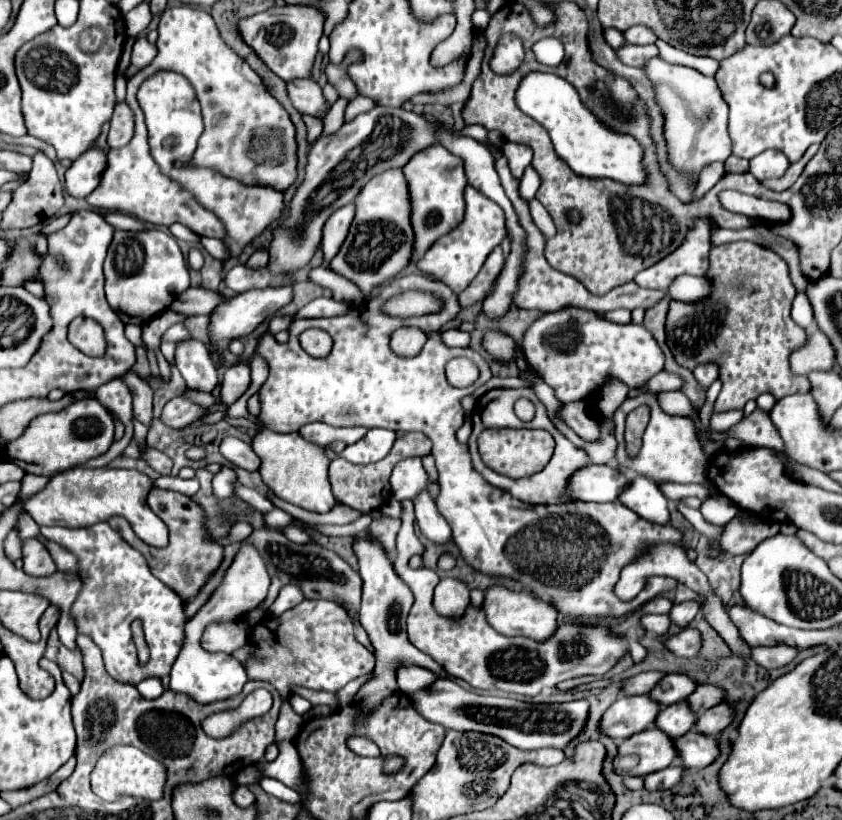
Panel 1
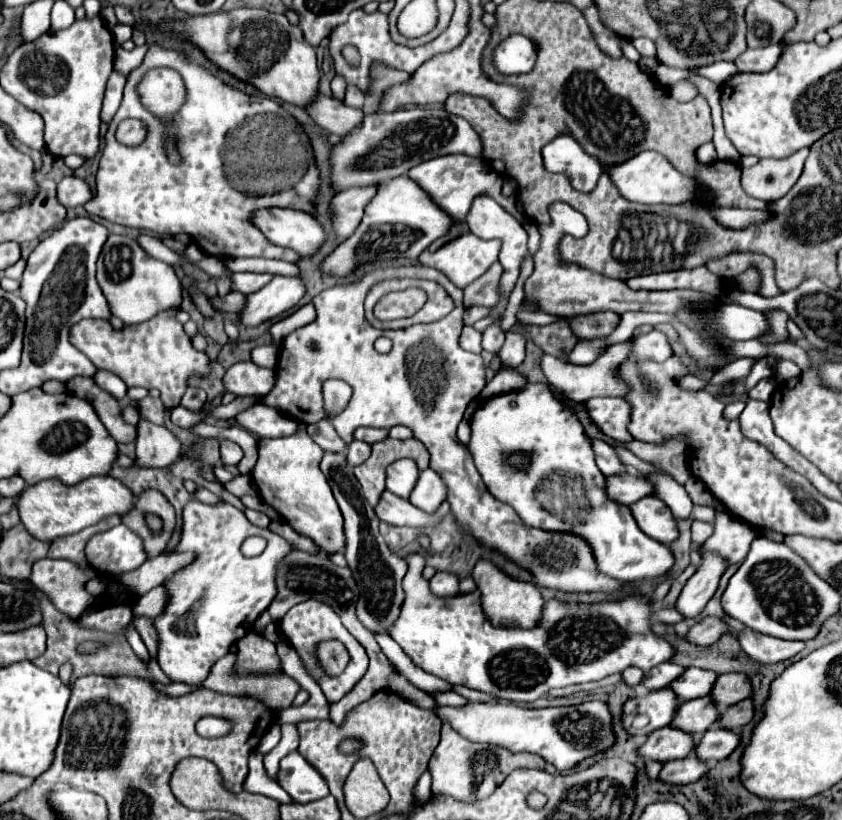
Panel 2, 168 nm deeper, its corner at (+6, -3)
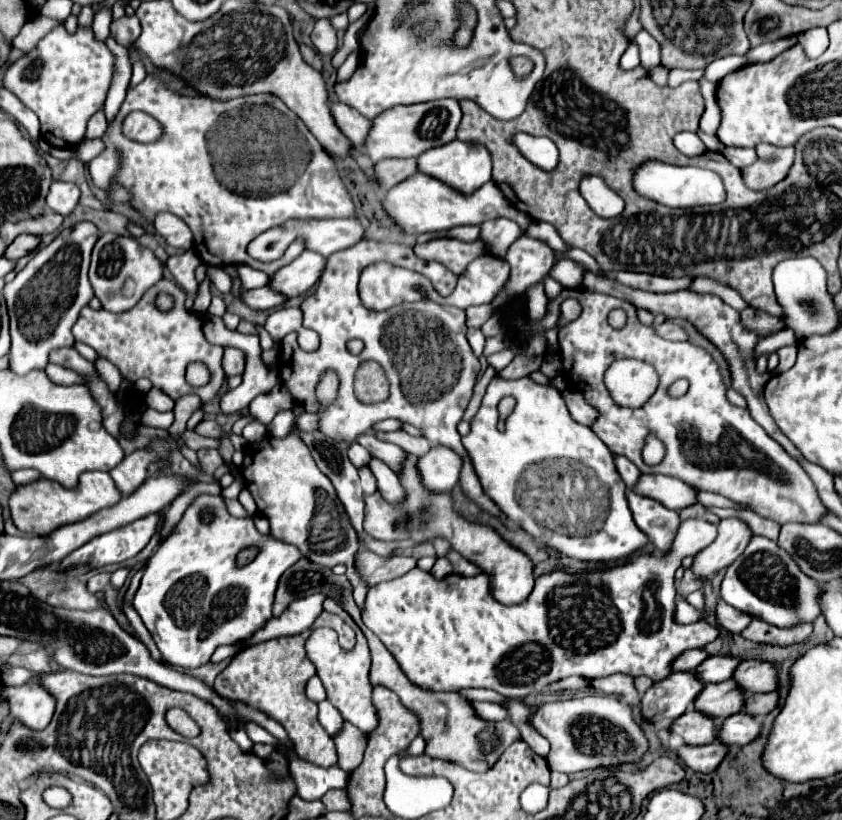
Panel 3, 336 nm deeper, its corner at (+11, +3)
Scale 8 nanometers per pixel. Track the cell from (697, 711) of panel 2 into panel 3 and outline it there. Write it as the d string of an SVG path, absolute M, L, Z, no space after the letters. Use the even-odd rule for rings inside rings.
M732 679L714 683L714 685L704 685L700 695L694 701L694 709L708 715L716 723L722 723L728 715L734 715L742 711L744 707L744 693Z

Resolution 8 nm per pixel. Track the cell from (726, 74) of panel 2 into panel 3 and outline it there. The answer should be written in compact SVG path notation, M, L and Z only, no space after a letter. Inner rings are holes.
M726 55L726 57L720 57L716 61L712 61L706 71L704 71L704 77L718 83L724 75L732 73L732 71L738 71L740 67L746 65L746 57L738 57L738 55Z

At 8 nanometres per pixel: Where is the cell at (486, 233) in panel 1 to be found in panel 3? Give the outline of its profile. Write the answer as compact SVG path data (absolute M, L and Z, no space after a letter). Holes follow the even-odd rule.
M432 239L424 245L416 245L414 253L420 259L442 263L454 275L462 275L478 255L486 253L486 245L482 241L466 243L460 239Z

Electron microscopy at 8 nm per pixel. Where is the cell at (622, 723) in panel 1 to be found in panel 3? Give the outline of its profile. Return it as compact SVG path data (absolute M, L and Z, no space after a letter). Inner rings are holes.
M670 673L666 679L654 683L640 699L642 717L650 723L662 719L678 719L692 707L696 695L702 691L702 681L690 673Z

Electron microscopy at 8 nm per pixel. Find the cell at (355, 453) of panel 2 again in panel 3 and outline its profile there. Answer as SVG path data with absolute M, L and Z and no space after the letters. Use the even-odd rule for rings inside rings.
M352 443L352 445L348 447L348 457L350 457L350 461L352 461L356 467L364 467L364 465L368 465L370 459L372 459L370 451L368 451L366 447L362 447L360 443Z

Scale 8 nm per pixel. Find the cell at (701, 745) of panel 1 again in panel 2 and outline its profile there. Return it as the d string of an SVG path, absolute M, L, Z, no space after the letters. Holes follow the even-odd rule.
M713 725L703 739L695 747L695 755L699 755L707 763L717 763L723 757L729 757L741 741L741 733L729 731L721 725Z

